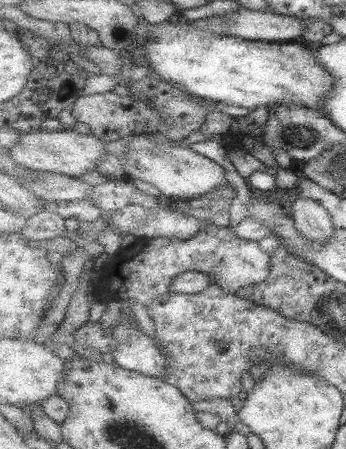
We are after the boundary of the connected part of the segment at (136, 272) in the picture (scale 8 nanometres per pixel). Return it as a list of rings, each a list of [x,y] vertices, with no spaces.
[[[212,224],[191,240],[139,237],[132,246],[122,248],[116,256],[111,257],[109,264],[101,271],[100,281],[96,285],[99,299],[105,298],[106,303],[116,299],[121,303],[121,319],[105,329],[100,320],[96,323],[87,322],[74,333],[76,341],[80,345],[93,347],[89,349],[89,355],[115,353],[120,347],[116,327],[120,323],[126,323],[130,317],[135,318],[133,305],[142,304],[150,309],[157,300],[172,293],[177,277],[188,271],[209,273],[223,289],[237,294],[250,285],[263,283],[271,275],[272,269],[272,254],[263,251],[257,240],[241,239],[231,231],[230,226],[219,227]]]

